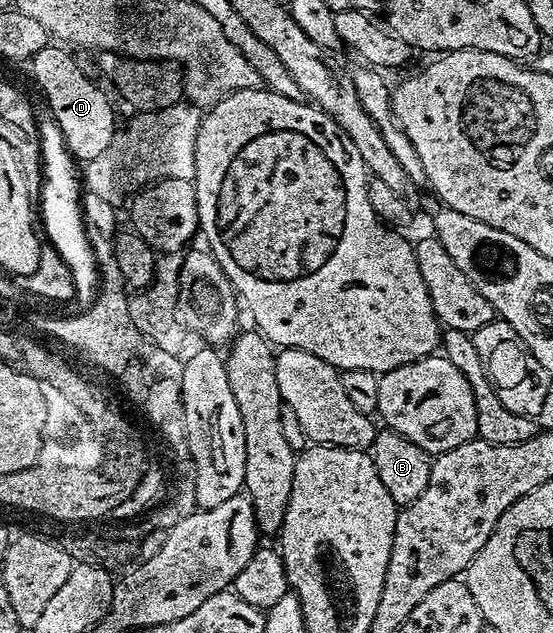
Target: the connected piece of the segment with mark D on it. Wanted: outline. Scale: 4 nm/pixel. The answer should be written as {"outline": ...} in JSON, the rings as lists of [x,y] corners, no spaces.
{"outline":[[[46,46],[44,48],[40,48],[40,50],[36,54],[34,54],[33,57],[31,57],[31,65],[33,64],[33,80],[35,83],[38,84],[39,87],[41,87],[41,92],[43,95],[45,95],[46,102],[49,103],[49,106],[47,106],[48,111],[51,113],[54,122],[58,124],[59,130],[62,131],[63,138],[66,142],[66,150],[70,153],[72,157],[76,158],[78,161],[88,162],[95,159],[97,156],[103,155],[103,153],[105,153],[108,148],[114,147],[115,136],[113,140],[113,104],[111,101],[109,101],[108,94],[105,93],[104,90],[101,89],[100,86],[97,85],[96,82],[93,81],[92,78],[89,77],[88,74],[85,73],[79,65],[77,65],[76,58],[73,57],[71,53],[64,52],[64,50],[69,51],[61,46]]]}

